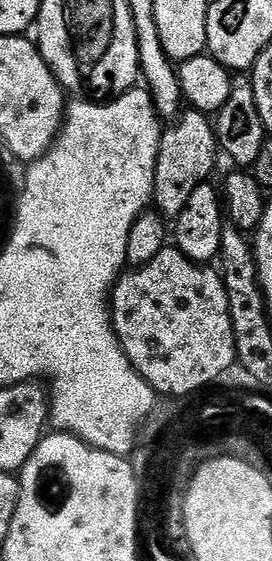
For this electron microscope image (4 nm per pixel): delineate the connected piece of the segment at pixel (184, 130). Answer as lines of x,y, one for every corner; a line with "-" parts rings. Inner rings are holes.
182,111
161,133
159,158
155,166
152,203
156,211
166,218
175,218
187,206
192,192
210,179
217,164
219,149
215,124
206,113

